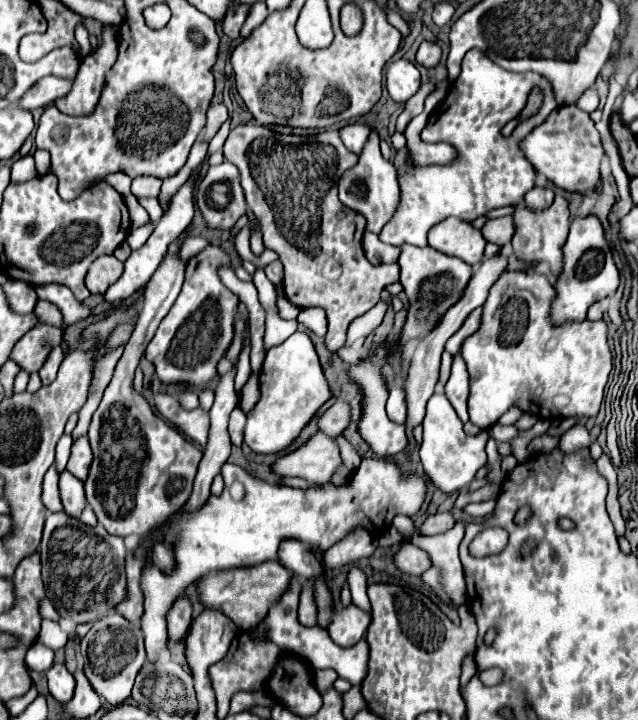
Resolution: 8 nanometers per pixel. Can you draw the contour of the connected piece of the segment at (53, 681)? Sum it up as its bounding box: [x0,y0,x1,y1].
[48,664,76,702]

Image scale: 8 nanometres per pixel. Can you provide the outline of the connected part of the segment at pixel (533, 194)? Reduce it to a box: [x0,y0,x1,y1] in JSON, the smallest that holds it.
[524,186,554,212]

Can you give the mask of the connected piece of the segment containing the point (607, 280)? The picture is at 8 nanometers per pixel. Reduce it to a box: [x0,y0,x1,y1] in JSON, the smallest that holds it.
[552,214,620,324]

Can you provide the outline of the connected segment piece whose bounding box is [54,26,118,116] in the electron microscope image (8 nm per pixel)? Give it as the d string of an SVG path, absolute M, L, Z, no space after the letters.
M104 26L102 36L104 38L100 48L96 48L90 56L82 58L74 88L54 102L58 110L68 116L90 116L100 102L102 90L106 88L108 70L118 58L118 44L108 26Z

